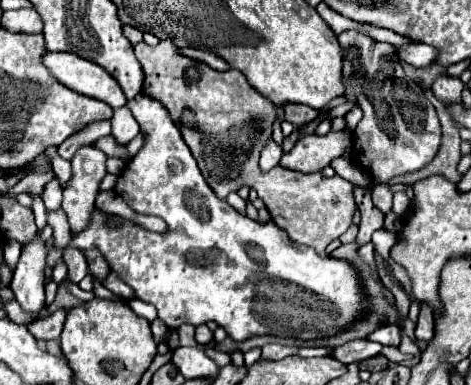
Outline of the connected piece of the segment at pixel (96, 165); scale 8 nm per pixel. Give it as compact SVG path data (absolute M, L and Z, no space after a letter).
M85 147L81 149L81 157L81 181L69 181L63 193L63 207L73 219L73 231L85 227L85 219L89 219L89 211L93 209L95 197L99 193L99 185L107 175L107 155L103 151L97 147Z

